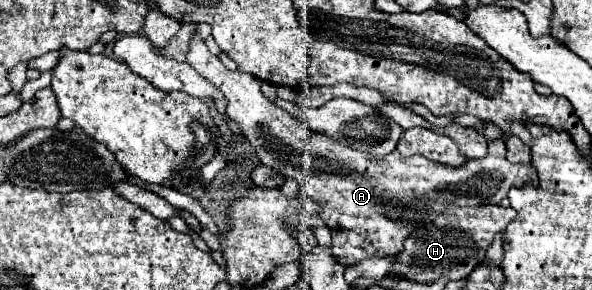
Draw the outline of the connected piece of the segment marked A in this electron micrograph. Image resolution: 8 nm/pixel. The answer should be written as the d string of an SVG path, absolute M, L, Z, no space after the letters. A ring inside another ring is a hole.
M197 34L191 36L187 62L223 92L227 102L225 114L255 148L261 164L295 178L301 196L311 196L325 204L321 212L323 222L333 234L333 254L343 264L369 256L397 254L405 238L425 228L425 220L439 218L449 206L499 204L511 188L525 184L537 186L537 170L531 164L511 164L499 156L473 158L463 166L439 164L425 156L401 158L397 152L377 158L343 146L323 134L313 134L305 122L297 122L289 112L269 102L261 94L261 80L253 74L227 70ZM387 196L391 196L391 216L383 214L383 204L389 202Z

